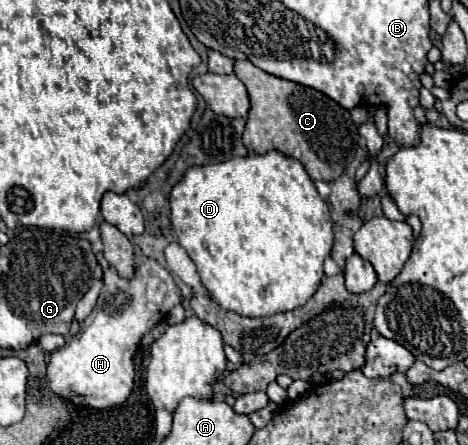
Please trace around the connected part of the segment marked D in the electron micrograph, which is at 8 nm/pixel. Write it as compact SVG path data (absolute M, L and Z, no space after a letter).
M278 151L190 167L170 193L170 211L178 243L194 261L212 299L228 311L242 317L270 317L292 311L306 305L324 277L324 259L330 255L334 243L328 205L318 195L302 163Z

